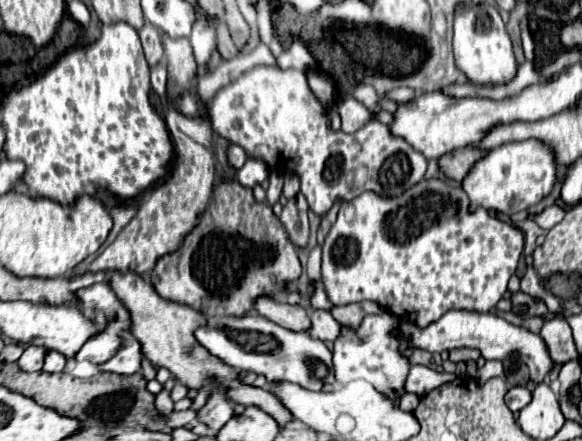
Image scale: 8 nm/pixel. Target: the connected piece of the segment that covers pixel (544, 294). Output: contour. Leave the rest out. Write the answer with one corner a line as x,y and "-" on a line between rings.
532,254
526,256
526,273
520,280
520,290
532,297
539,297
548,307
548,310
555,316
562,316
559,309
559,299
547,292
541,285
538,274
533,267

